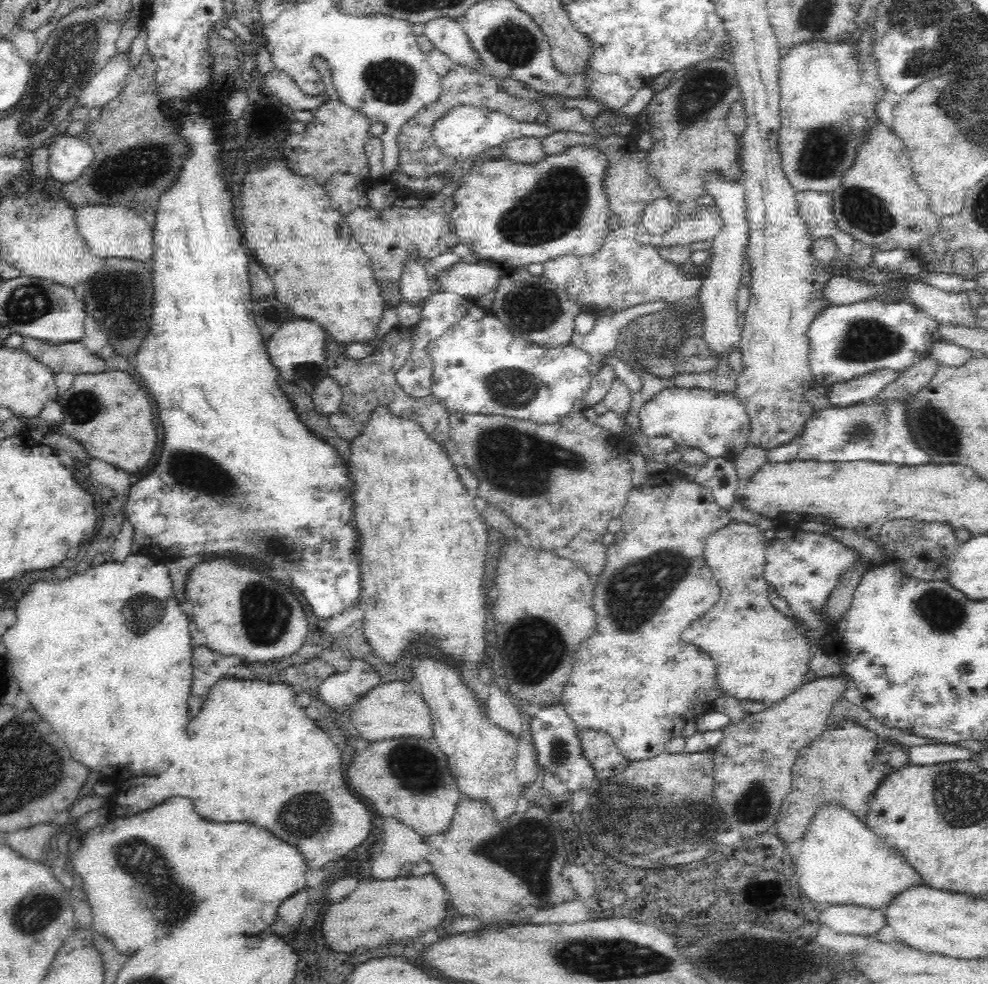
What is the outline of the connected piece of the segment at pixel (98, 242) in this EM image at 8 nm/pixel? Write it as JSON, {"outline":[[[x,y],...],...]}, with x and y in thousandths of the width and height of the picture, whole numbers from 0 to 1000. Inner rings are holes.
{"outline":[[[83,207],[77,211],[79,236],[87,243],[93,259],[101,263],[117,262],[146,266],[155,258],[155,240],[152,228],[141,213],[128,209],[105,209],[105,207]]]}

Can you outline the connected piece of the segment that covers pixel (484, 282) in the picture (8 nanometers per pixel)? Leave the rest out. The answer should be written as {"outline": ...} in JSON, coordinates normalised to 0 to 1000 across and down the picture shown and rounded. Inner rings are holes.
{"outline":[[[467,267],[463,270],[452,273],[452,276],[448,278],[444,277],[443,282],[440,282],[438,286],[444,289],[443,297],[457,297],[466,302],[478,302],[484,303],[501,297],[507,287],[507,282],[511,278],[508,272],[491,267]]]}

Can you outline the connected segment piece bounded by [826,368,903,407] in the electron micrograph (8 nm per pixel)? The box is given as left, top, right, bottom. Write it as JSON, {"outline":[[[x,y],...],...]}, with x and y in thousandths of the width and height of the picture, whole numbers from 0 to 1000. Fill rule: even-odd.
{"outline":[[[901,374],[887,375],[865,385],[842,390],[836,402],[844,414],[872,411],[887,403],[899,390],[913,382],[913,378],[914,376],[903,377]]]}

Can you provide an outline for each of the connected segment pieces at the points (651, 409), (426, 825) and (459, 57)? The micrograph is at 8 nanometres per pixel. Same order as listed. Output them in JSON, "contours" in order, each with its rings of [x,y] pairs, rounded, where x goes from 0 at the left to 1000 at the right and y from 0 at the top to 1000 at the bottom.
{"contours":[[[[678,391],[648,415],[646,429],[648,439],[655,445],[676,444],[684,453],[706,454],[717,464],[747,461],[757,453],[758,427],[742,398]]],[[[401,749],[383,752],[372,756],[370,762],[362,762],[356,766],[352,783],[350,783],[352,801],[364,809],[368,809],[385,829],[395,829],[407,837],[421,843],[430,851],[453,843],[456,831],[465,816],[466,807],[460,799],[459,791],[452,782],[452,771],[437,751],[425,749]]],[[[462,18],[435,20],[429,24],[428,35],[439,45],[439,49],[455,58],[460,67],[474,67],[492,76],[490,70],[484,66],[481,53],[476,49],[476,44]]]]}

